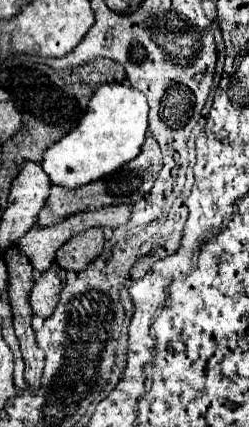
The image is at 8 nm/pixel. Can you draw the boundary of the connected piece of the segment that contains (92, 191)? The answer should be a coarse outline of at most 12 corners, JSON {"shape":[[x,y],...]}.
{"shape":[[161,149],[73,191],[53,183],[39,225],[119,203],[133,205],[157,179]]}

